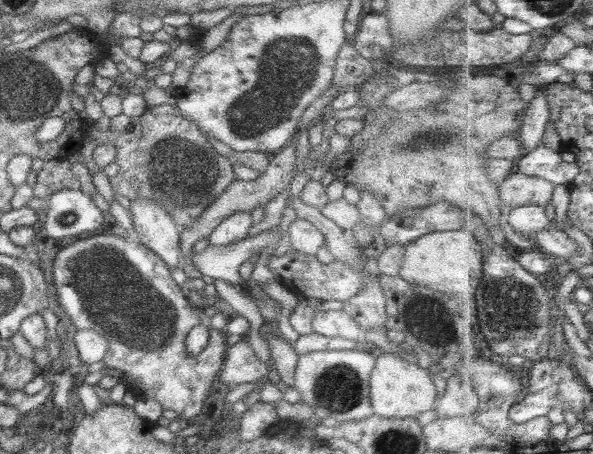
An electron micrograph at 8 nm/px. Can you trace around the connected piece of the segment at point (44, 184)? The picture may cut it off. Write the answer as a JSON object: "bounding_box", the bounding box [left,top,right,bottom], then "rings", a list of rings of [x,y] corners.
{"bounding_box":[32,160,78,199],"rings":[[[50,160],[43,163],[36,173],[36,182],[32,189],[32,197],[48,199],[56,190],[78,189],[78,177],[62,167],[59,160]]]}

